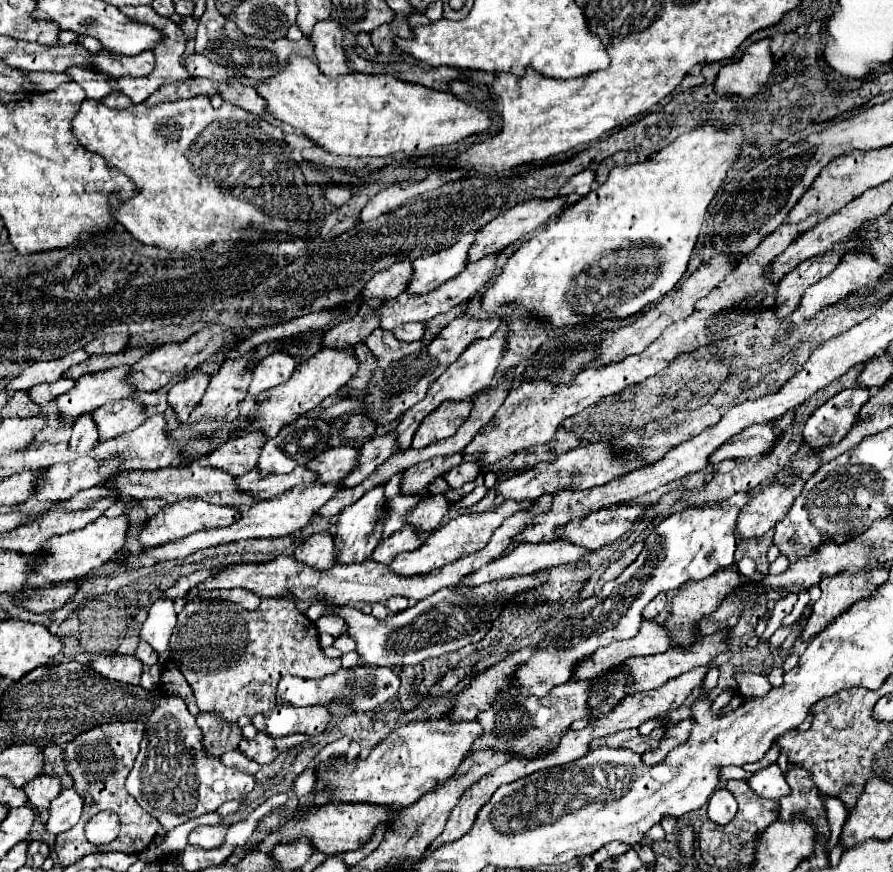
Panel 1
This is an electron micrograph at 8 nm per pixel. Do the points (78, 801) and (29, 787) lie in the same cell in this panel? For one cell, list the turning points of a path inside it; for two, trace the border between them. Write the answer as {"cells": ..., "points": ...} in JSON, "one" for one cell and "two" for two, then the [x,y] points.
{"cells":"two","points":[[45,824],[49,818],[49,809],[52,800],[54,798],[57,798],[57,795],[60,795],[60,792],[63,789]]}

